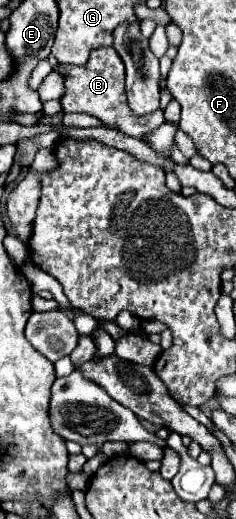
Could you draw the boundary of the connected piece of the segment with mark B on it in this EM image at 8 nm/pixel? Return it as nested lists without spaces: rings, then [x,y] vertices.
[[[98,48],[84,66],[58,66],[58,72],[66,76],[66,92],[60,98],[64,112],[90,114],[108,128],[116,128],[134,138],[148,138],[160,124],[164,124],[164,111],[161,109],[144,116],[132,116],[132,112],[128,112],[124,92],[124,64],[120,64],[120,56],[116,56],[114,48]]]

